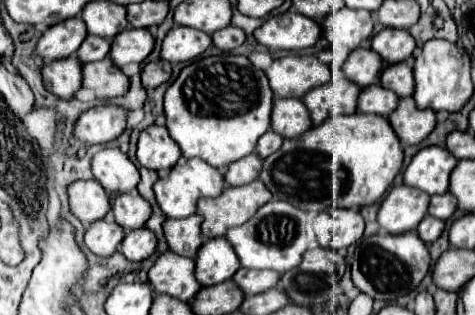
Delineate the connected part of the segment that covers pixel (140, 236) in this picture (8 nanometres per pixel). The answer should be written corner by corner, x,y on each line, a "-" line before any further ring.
148,228
132,230
124,236
120,244
120,252
130,260
130,262
142,262
150,258
156,250
156,236

